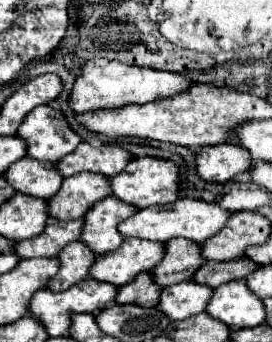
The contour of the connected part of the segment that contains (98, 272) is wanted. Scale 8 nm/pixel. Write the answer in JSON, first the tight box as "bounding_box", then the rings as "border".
{"bounding_box":[89,239,163,285],"border":[[[123,239],[123,245],[115,251],[103,253],[89,269],[89,277],[111,285],[125,285],[135,279],[137,273],[149,271],[163,259],[161,243],[143,239]]]}

